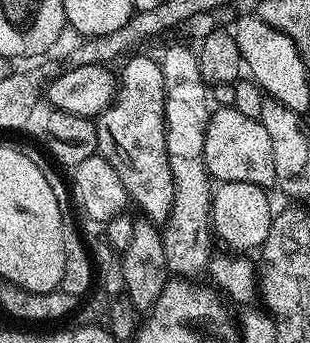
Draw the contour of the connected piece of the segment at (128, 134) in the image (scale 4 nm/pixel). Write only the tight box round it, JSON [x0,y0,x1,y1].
[96,56,173,226]

